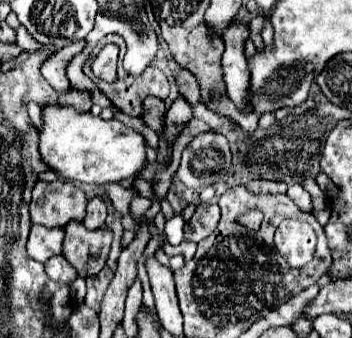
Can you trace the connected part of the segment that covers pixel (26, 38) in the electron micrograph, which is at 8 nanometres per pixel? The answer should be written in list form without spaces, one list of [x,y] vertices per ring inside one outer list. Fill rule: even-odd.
[[[20,25],[17,30],[17,45],[23,49],[23,51],[37,51],[37,49],[53,49],[49,45],[41,45],[37,43],[35,39],[27,32],[27,29]]]

